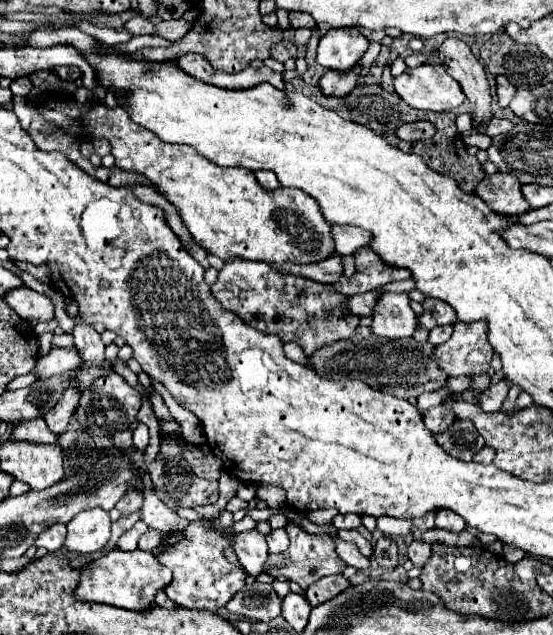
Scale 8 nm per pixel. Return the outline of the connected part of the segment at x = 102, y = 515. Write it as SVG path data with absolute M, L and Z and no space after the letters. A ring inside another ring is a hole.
M88 509L88 513L78 513L66 527L68 537L64 549L76 553L100 551L110 537L110 517L104 509Z

